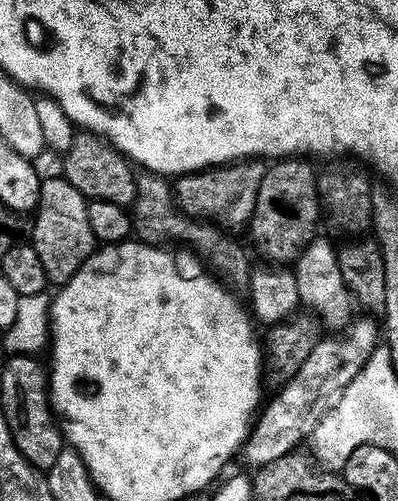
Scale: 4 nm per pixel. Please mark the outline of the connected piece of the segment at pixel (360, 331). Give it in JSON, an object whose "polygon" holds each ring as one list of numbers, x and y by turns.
{"polygon":[[360,315,343,330,342,335,325,336,310,351,310,355,302,363,298,375,294,375,285,385,279,386,276,398,259,410,247,441,240,447,239,460,244,460,252,471,261,469,266,463,274,463,274,459,282,459,282,455,299,450,300,444,307,442,312,436,314,427,338,403,342,391,362,371,366,359,376,350,382,337,382,329,376,325,371,316]]}

